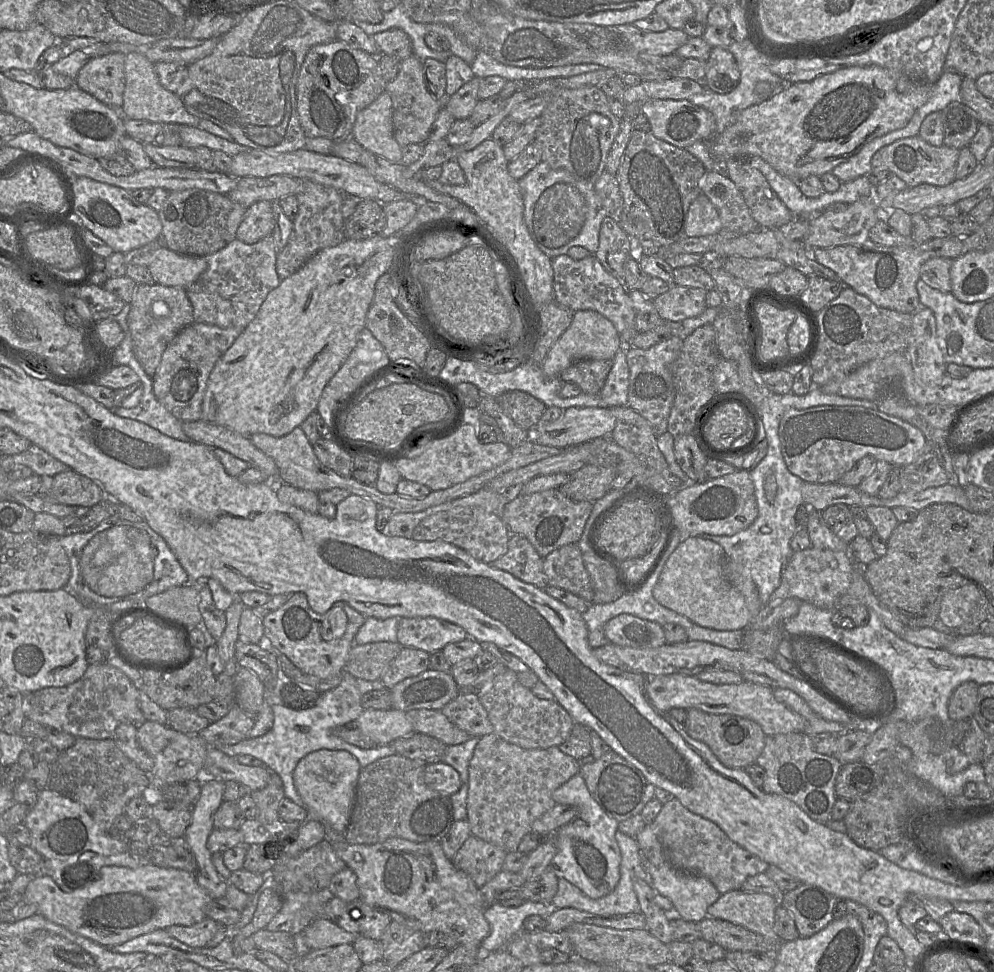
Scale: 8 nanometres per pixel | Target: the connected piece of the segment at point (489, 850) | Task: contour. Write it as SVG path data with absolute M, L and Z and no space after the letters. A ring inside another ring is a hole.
M470 835L451 861L481 888L502 871L506 855L503 849Z

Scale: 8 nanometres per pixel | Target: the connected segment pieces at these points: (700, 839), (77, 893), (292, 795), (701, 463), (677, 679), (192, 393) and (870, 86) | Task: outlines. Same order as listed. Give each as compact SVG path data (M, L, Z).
M676 797L663 804L651 825L670 864L683 872L709 879L721 895L740 890L748 877L764 873L770 865L733 842L717 824L689 811Z
M149 862L138 868L102 867L95 878L71 892L64 892L50 876L38 875L27 885L21 904L35 905L38 913L49 921L106 948L112 948L155 930L165 930L173 925L192 926L199 923L206 918L206 906L212 900L208 892L197 883L195 874L175 868L158 867Z
M343 672L341 683L321 694L317 704L307 709L292 709L280 702L274 702L272 706L274 724L272 729L256 738L247 738L238 744L218 747L223 753L231 757L240 755L251 755L264 763L271 772L279 775L284 786L285 798L305 808L305 803L297 792L293 772L298 762L311 752L327 750L345 750L351 753L364 768L374 761L396 754L390 745L374 746L363 749L349 744L333 734L333 730L341 725L357 720L364 709L361 706L362 694L357 687L357 678L348 672Z
M694 432L674 438L674 454L676 462L691 483L701 484L708 480L705 473L708 456L698 445Z
M668 674L650 676L647 677L645 694L653 707L661 713L668 713L673 708L682 708L686 710L699 709L709 714L736 715L757 722L766 736L805 731L805 719L785 704L778 702L773 695L772 688L745 680L737 684L713 684L699 680L695 675Z
M192 325L183 328L166 347L153 379L156 399L182 422L201 420L208 378L221 352Z
M851 66L811 81L788 84L769 99L742 111L737 122L722 134L709 137L710 153L717 161L758 156L777 172L793 180L810 175L820 176L847 161L873 139L904 128L915 112L928 101L932 85L918 84L900 93L897 91L896 74L879 66Z

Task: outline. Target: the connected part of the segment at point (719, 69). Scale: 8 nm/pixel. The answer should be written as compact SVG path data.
M713 47L706 61L706 75L701 82L704 89L708 88L719 94L732 92L740 81L737 61L728 48Z

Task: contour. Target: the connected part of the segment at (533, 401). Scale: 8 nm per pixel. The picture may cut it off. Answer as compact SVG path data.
M509 390L493 396L507 414L521 428L531 431L541 420L547 406L529 393Z

